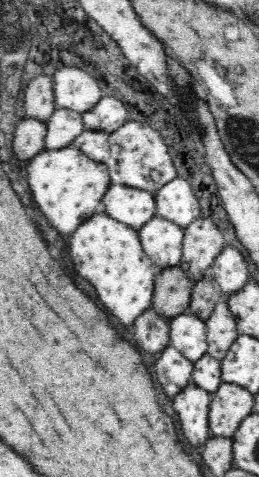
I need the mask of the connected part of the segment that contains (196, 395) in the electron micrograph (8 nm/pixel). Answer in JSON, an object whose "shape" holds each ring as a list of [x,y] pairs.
{"shape":[[[193,382],[173,398],[174,411],[182,423],[182,431],[186,439],[202,447],[212,436],[209,428],[210,401],[212,395]]]}

